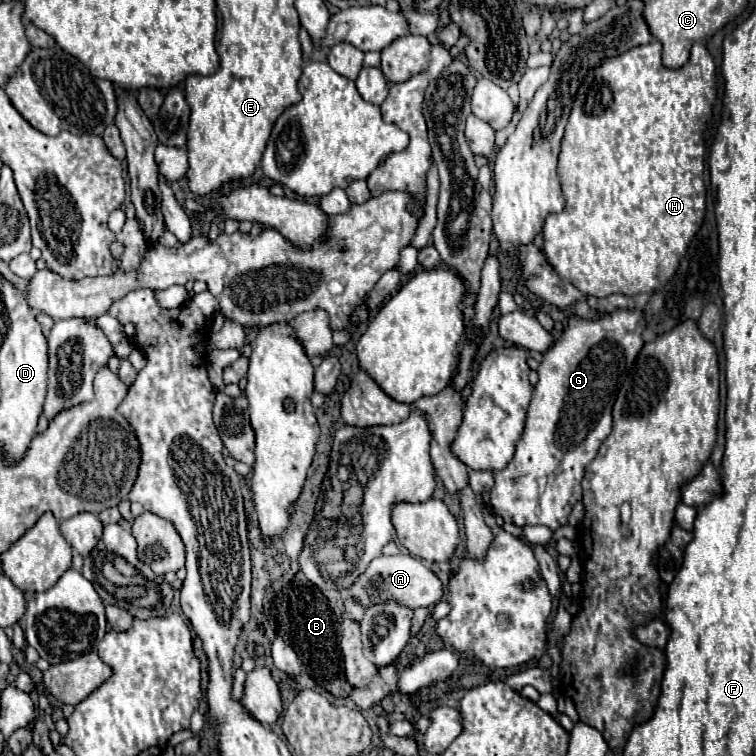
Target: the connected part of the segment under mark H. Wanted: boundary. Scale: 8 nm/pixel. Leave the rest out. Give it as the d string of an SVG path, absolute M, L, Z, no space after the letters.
M652 41L648 45L638 45L634 49L628 49L626 53L618 57L610 57L610 61L602 61L598 69L590 69L586 73L582 85L578 87L578 93L574 95L572 111L568 117L568 125L562 137L562 147L558 155L558 179L562 185L562 195L566 199L564 211L558 215L550 215L544 223L542 235L544 235L544 255L552 269L564 279L570 281L574 287L578 287L586 295L594 297L608 297L612 293L622 293L622 295L638 295L638 293L654 293L662 289L674 271L678 269L678 263L682 255L686 253L686 247L690 239L696 235L696 231L702 225L704 219L704 199L706 199L706 189L702 181L704 173L704 129L706 123L712 115L712 105L716 101L716 67L702 43L694 43L690 49L690 59L686 65L680 69L666 69L662 65L662 43Z

